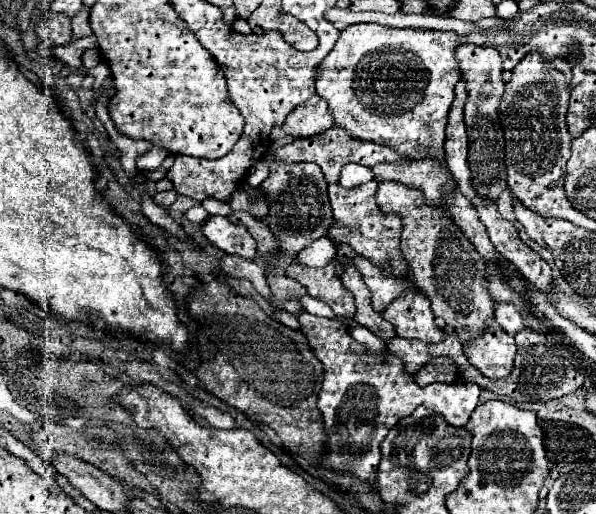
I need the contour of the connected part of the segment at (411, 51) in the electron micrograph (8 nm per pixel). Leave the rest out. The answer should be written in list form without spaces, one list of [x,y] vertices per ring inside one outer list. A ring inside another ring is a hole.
[[[351,24],[345,30],[341,30],[337,44],[327,54],[327,58],[323,58],[323,62],[319,64],[319,78],[315,80],[317,94],[327,100],[329,110],[331,110],[331,118],[335,120],[335,126],[347,130],[347,134],[351,134],[351,136],[355,136],[359,140],[371,140],[371,142],[377,142],[377,144],[395,146],[395,148],[401,150],[401,154],[411,156],[411,158],[435,158],[435,160],[443,160],[443,156],[445,156],[443,142],[445,142],[447,112],[449,112],[449,106],[451,106],[451,102],[455,98],[455,94],[453,94],[455,84],[461,78],[459,62],[455,62],[457,40],[459,40],[459,36],[455,32],[439,32],[439,30],[423,30],[423,28],[389,28],[389,26],[379,26],[379,24]],[[419,148],[427,148],[427,152],[421,154]]]

